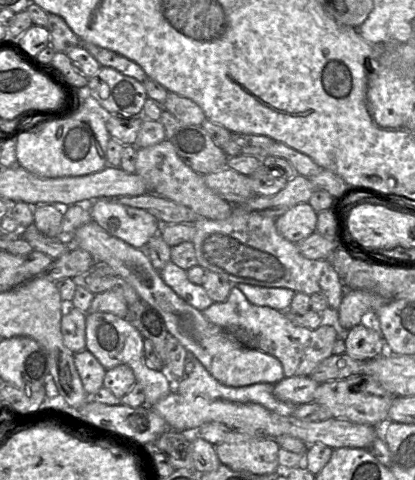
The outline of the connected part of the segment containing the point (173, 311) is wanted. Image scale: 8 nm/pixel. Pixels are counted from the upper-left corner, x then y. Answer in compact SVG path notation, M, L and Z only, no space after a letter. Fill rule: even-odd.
M93 220L76 230L73 244L89 252L96 262L104 262L111 266L118 276L133 286L139 297L161 314L167 331L221 384L229 387L243 387L256 383L276 384L285 377L282 364L276 357L245 346L233 334L210 322L201 311L179 297L153 267L144 249L134 248L110 235Z

